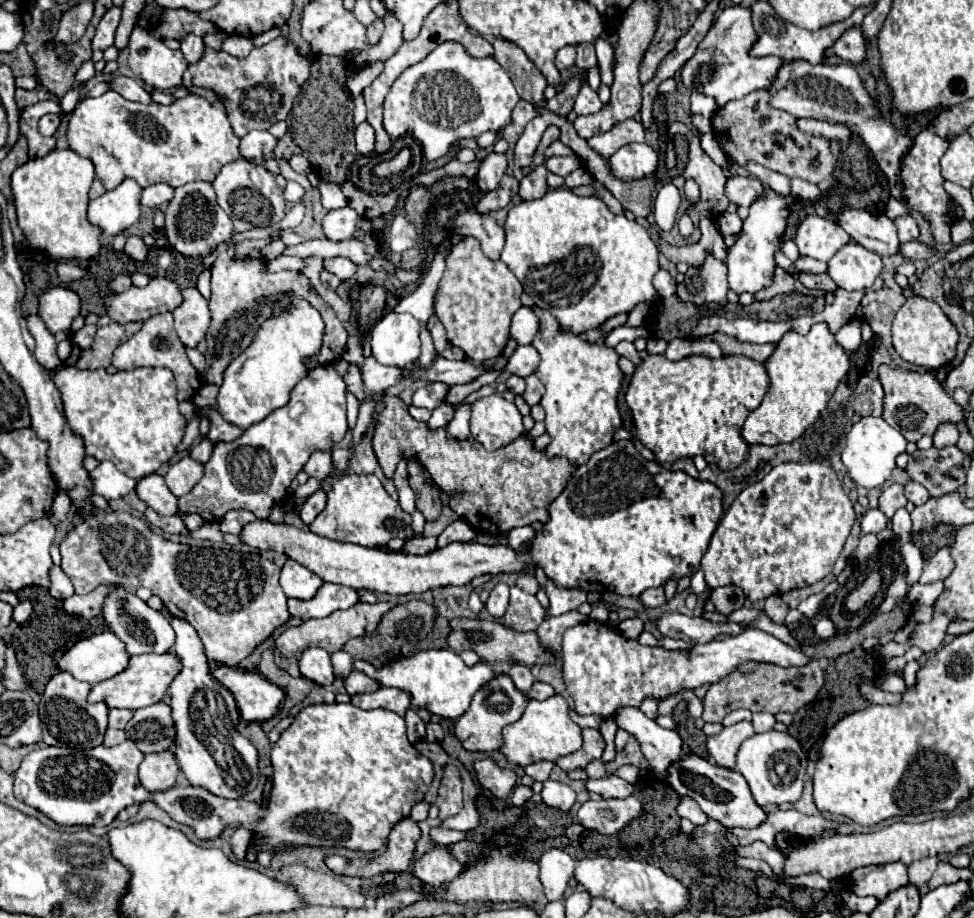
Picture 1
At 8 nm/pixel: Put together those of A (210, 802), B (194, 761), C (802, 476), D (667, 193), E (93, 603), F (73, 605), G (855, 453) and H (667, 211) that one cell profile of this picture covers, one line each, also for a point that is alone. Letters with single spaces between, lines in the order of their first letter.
A
B
C
D H
E F
G

